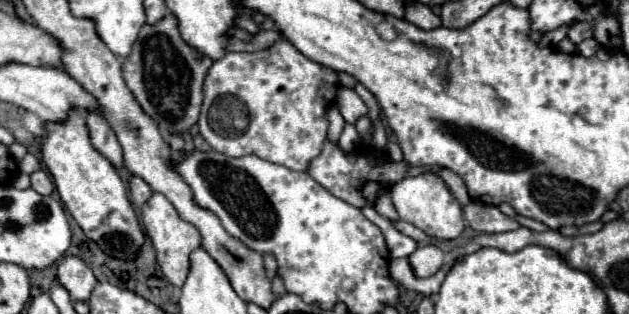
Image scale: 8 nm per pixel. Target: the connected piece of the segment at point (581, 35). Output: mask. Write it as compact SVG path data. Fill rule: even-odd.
M574 23L570 29L568 29L568 39L578 45L580 41L584 41L586 37L590 37L592 31L590 31L590 23Z

